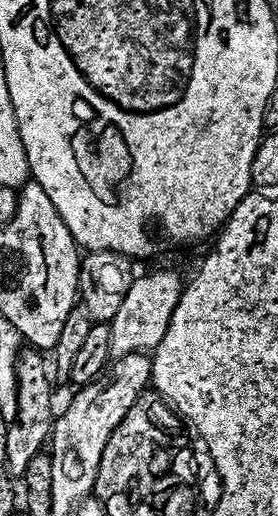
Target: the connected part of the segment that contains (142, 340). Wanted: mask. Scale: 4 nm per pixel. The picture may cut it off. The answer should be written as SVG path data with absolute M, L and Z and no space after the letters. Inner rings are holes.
M159 269L145 275L138 274L123 297L122 306L118 308L109 322L111 331L110 358L117 360L123 355L135 352L148 352L156 349L170 325L171 315L181 298L183 279L171 269Z

